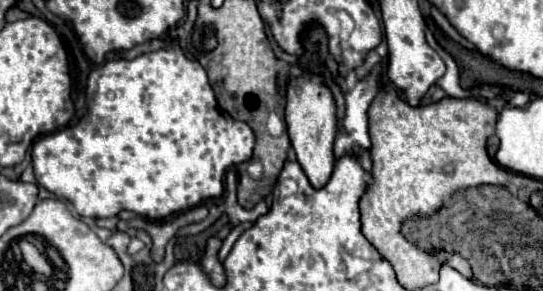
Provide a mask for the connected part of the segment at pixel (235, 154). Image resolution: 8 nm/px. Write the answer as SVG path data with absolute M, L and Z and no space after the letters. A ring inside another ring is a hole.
M172 43L172 45L162 47L158 51L152 51L152 53L142 53L132 61L112 59L112 61L106 61L100 67L92 69L90 75L88 75L88 83L86 83L86 105L92 111L86 113L78 121L76 127L66 127L62 131L44 135L32 147L32 163L34 163L34 175L36 175L38 185L42 185L50 193L54 193L58 199L70 201L76 207L76 213L80 217L92 217L92 219L114 217L120 211L128 209L128 211L134 211L134 213L138 213L138 215L142 215L146 219L152 219L152 221L166 219L170 215L176 215L176 213L182 213L186 209L192 209L194 205L202 205L208 199L218 199L224 193L224 185L222 185L224 171L230 165L244 163L244 161L248 161L252 157L252 149L254 149L254 133L252 133L252 129L246 123L232 119L226 111L222 111L222 109L218 111L216 95L214 95L214 91L210 87L206 69L198 61L186 59L186 55L182 53L178 43Z

